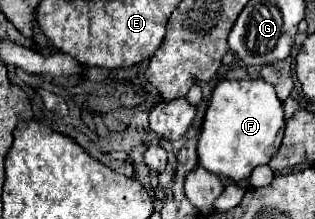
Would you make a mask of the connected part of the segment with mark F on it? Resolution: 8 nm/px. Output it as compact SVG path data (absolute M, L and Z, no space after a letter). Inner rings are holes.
M261 78L259 80L221 80L211 94L211 100L201 124L201 134L197 140L199 164L207 168L207 172L213 172L215 176L225 176L225 178L231 178L233 182L247 180L253 168L269 164L269 160L281 146L283 130L285 130L283 106L271 84L267 84Z

